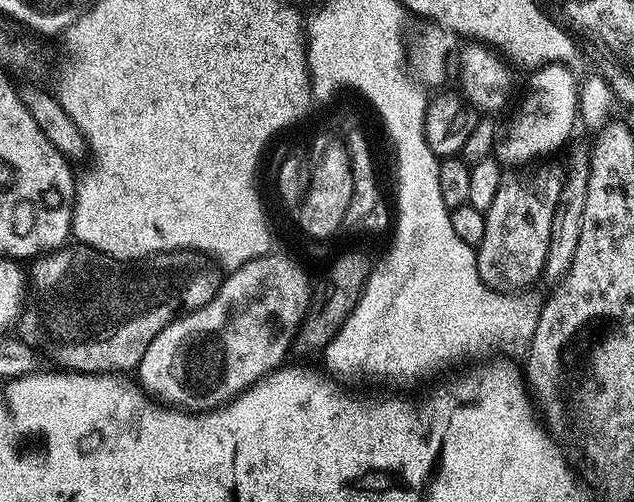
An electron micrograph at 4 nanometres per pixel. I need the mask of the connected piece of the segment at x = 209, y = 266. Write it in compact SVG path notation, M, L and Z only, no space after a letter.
M65 243L59 249L53 249L51 253L43 254L31 262L32 265L26 269L26 296L22 302L22 308L18 318L18 336L36 352L41 358L53 361L53 366L64 371L73 373L118 373L127 374L139 366L142 355L146 355L146 347L171 321L176 320L185 311L201 309L220 290L222 280L222 269L209 254L198 249L171 249L165 253L151 253L149 257L141 257L138 261L119 261L117 257L106 255L102 251L93 249L91 245L79 243Z

